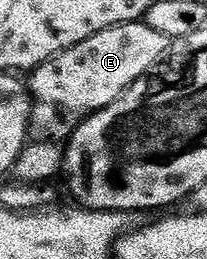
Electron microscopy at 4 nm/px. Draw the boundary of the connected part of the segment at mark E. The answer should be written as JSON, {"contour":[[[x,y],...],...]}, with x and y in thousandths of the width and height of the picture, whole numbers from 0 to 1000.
{"contour":[[[643,85],[493,116],[493,131],[454,131],[454,147],[203,239],[145,282],[150,506],[193,533],[324,544],[396,467],[531,409],[667,301],[739,274],[807,220],[816,181],[816,139],[763,131],[720,93]]]}

